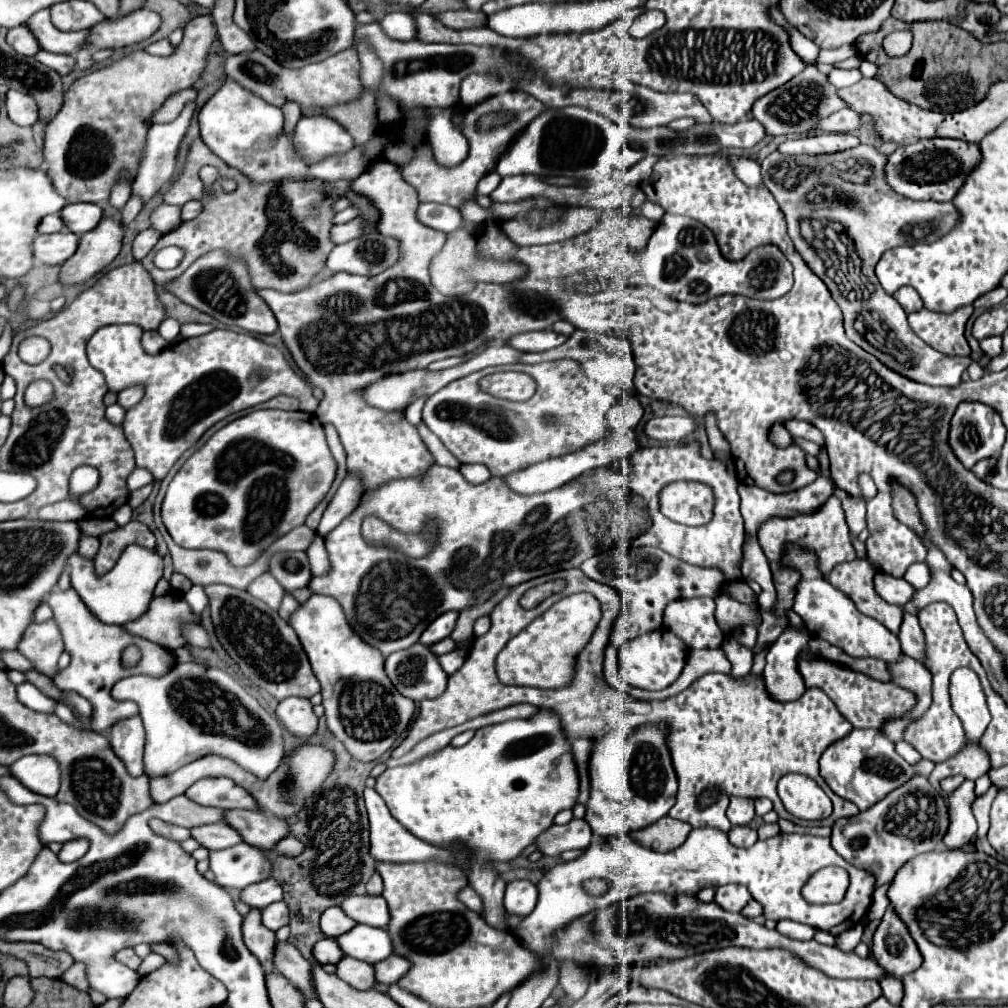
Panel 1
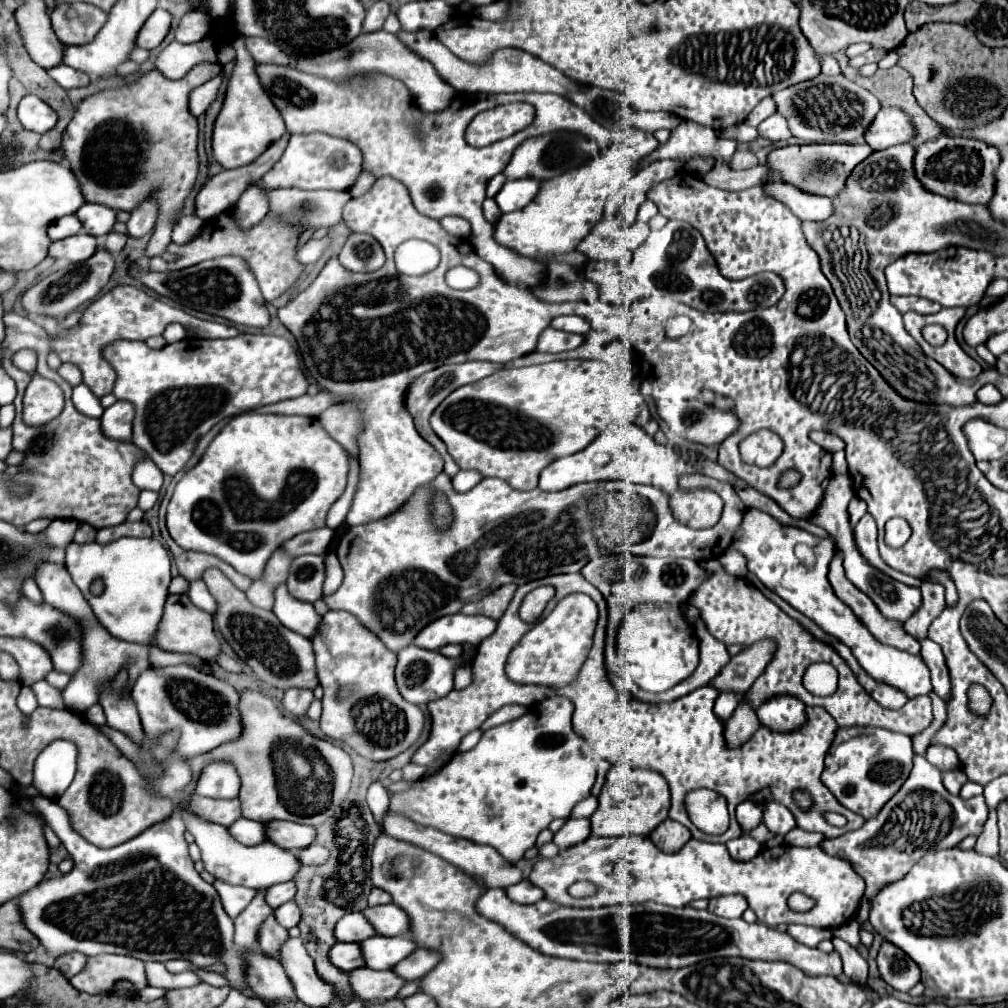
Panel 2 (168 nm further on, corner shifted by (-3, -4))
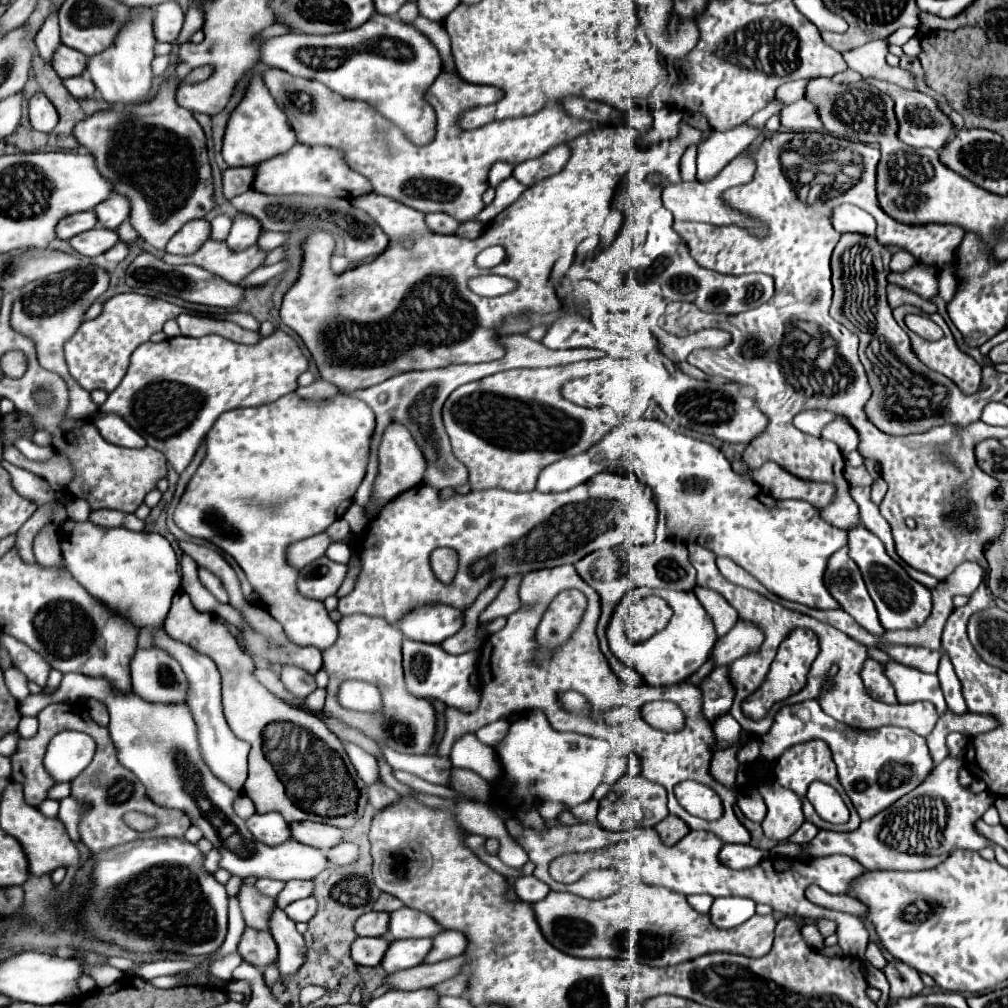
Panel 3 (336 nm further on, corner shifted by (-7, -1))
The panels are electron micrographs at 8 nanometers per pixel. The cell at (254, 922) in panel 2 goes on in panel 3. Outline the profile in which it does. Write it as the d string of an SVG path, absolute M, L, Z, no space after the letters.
M258 879L256 881L256 889L266 895L266 897L276 897L282 889L284 889L284 883L280 881L274 881L274 879Z

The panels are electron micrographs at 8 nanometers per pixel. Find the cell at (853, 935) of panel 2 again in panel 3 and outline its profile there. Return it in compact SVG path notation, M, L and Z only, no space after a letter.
M868 943L868 949L866 949L866 959L868 959L868 963L872 965L872 967L876 967L876 969L882 969L884 965L886 965L886 959L882 957L882 953L880 953L880 949L878 949L878 945L876 943Z

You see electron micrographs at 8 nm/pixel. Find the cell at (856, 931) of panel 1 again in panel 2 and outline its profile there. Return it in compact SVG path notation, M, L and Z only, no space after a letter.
M832 938L832 944L836 948L836 952L842 956L844 962L844 976L852 982L864 984L868 978L868 964L866 960L860 956L860 952L856 948L852 948L848 942L840 940L840 938Z

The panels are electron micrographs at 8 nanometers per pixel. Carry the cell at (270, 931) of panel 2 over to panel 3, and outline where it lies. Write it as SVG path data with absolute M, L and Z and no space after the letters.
M244 885L238 897L246 925L256 931L268 931L268 919L276 907L276 901L260 895L252 885Z

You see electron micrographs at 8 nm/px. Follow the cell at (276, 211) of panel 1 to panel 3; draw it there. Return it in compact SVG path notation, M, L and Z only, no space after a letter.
M208 239L196 253L192 255L170 255L164 253L164 261L166 263L176 263L176 265L184 265L184 263L194 263L200 265L212 273L224 278L230 279L230 283L240 283L244 281L254 269L262 267L264 261L268 257L268 251L262 251L256 245L244 249L244 251L232 251L226 241L214 241Z

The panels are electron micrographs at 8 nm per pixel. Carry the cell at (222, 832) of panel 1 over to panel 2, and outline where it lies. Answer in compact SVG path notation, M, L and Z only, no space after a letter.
M238 818L232 826L230 826L230 834L246 844L246 846L256 846L260 842L266 840L266 822L256 822L256 820L246 820L246 818Z

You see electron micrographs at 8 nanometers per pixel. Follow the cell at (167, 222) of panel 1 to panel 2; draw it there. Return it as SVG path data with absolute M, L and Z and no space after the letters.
M182 216L176 224L174 224L174 232L172 232L172 242L174 244L184 244L190 242L192 238L196 238L196 234L200 232L204 220L200 220L198 216Z

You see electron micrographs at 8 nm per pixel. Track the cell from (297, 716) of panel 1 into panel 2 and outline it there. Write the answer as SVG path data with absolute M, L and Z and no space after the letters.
M286 690L282 706L294 716L304 716L312 700L314 700L312 690Z

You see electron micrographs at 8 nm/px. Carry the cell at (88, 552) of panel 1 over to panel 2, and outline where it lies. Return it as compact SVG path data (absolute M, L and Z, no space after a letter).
M80 524L80 526L78 526L78 530L76 530L74 540L76 540L78 544L84 544L84 542L92 542L92 540L94 540L94 536L96 536L96 528L94 528L94 526Z

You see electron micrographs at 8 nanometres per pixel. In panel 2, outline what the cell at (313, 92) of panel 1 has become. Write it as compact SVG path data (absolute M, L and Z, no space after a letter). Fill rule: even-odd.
M258 64L256 66L256 72L260 76L260 82L264 86L264 90L270 94L274 106L280 110L284 122L286 122L286 128L290 134L312 134L312 132L324 132L324 134L330 134L330 136L336 136L336 138L344 138L344 140L350 140L352 144L356 144L360 150L362 150L362 170L364 172L370 172L374 178L382 178L382 176L392 176L396 178L398 182L402 182L408 192L410 192L410 198L412 198L412 204L414 208L428 216L428 218L444 218L444 216L460 216L460 218L466 218L471 224L471 245L476 254L490 262L496 272L508 280L508 282L522 282L522 284L528 284L528 286L538 286L544 276L546 276L546 266L540 264L540 262L532 262L528 258L522 258L520 254L500 246L496 240L494 240L494 226L490 226L490 222L486 222L482 211L482 203L486 198L486 184L492 176L500 174L516 146L520 146L520 142L528 140L528 138L536 138L540 134L546 134L546 132L556 132L556 130L568 130L568 132L578 132L582 134L584 138L592 140L592 142L606 142L606 140L614 140L614 130L608 130L604 128L602 124L598 124L596 120L592 120L584 110L580 110L578 106L574 106L572 102L568 102L564 96L558 96L558 94L538 94L538 92L528 92L528 94L464 94L464 92L458 92L456 98L450 102L448 108L440 110L440 112L424 112L420 110L420 106L416 106L414 98L410 96L408 88L400 82L400 80L394 80L394 78L388 78L388 76L382 76L382 74L376 74L372 78L372 82L348 82L348 84L336 84L336 82L330 82L330 80L324 80L324 78L318 78L318 76L312 76L312 74L304 74L300 70L294 70L294 68L288 68L288 66L278 66L278 64ZM528 100L528 104L532 104L536 108L536 118L534 122L508 136L508 138L502 138L490 146L484 146L484 148L474 148L470 144L466 144L464 140L464 130L466 126L472 122L472 118L488 108L494 108L496 104L508 104L508 102L524 102Z

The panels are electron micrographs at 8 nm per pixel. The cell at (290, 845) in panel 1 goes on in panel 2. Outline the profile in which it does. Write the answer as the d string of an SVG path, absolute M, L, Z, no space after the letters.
M312 844L312 846L304 848L304 850L300 850L298 856L300 856L302 864L324 864L330 858L328 848L324 848L320 844Z

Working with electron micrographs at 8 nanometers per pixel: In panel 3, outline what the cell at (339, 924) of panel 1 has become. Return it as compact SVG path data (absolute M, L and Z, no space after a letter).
M370 911L364 913L362 917L356 919L354 923L354 931L358 937L382 937L388 931L388 913L378 913L378 911Z

